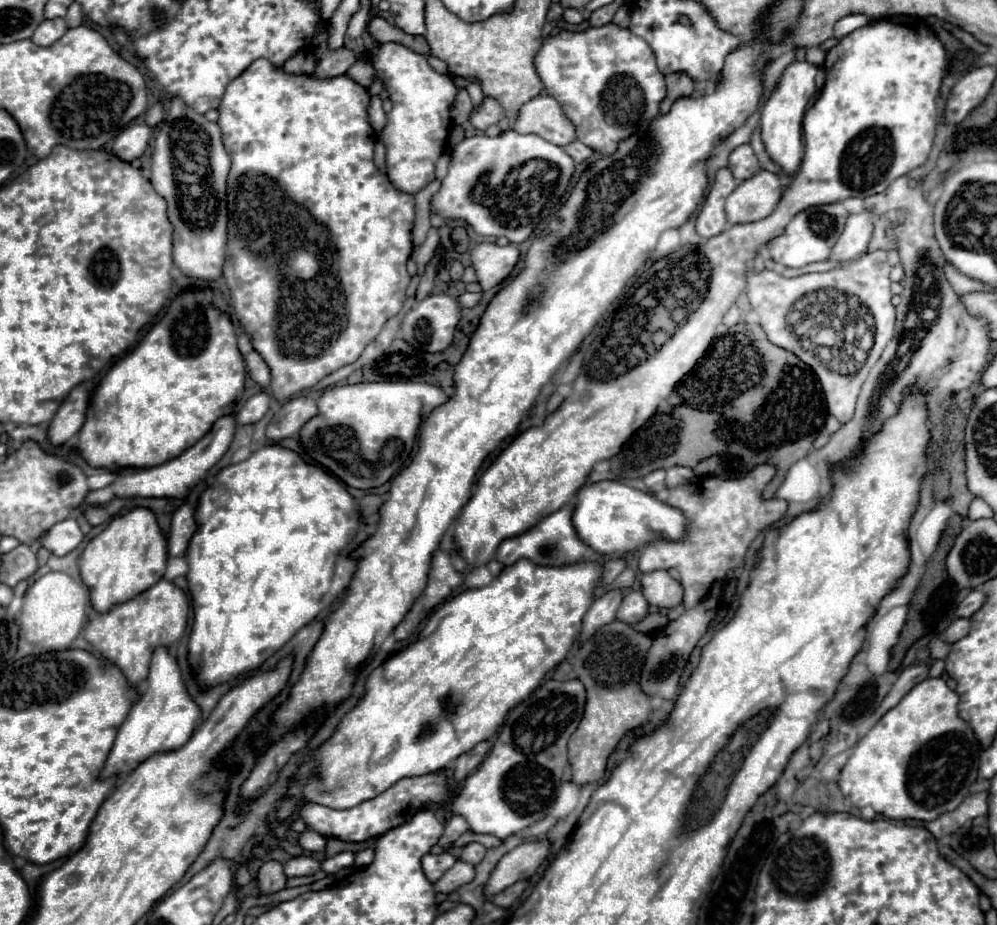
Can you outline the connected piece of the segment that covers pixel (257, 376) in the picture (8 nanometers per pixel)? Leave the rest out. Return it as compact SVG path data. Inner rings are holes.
M253 350L245 356L245 364L247 364L247 370L249 370L249 376L261 384L261 386L269 386L271 384L271 372L269 372L269 366L263 362L263 358Z

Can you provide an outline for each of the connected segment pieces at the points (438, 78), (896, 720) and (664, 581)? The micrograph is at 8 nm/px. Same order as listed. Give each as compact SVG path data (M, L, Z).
M379 44L369 52L369 58L375 64L377 76L385 78L387 92L393 102L393 110L387 114L387 124L379 132L379 142L387 152L387 176L397 190L417 194L435 180L433 168L445 150L447 130L451 124L449 110L457 88L451 76L439 74L429 66L427 56L417 54L401 44Z
M927 678L905 694L903 700L857 742L847 764L841 768L839 788L849 802L857 808L873 806L877 814L891 820L931 822L937 816L955 810L969 796L969 788L977 780L981 754L981 746L971 726L959 718L957 702L959 696L941 678Z
M653 570L643 574L641 594L653 606L675 608L683 600L683 586L673 580L667 570Z

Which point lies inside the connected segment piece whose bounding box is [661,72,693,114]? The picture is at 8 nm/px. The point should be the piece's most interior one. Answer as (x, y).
(678, 84)

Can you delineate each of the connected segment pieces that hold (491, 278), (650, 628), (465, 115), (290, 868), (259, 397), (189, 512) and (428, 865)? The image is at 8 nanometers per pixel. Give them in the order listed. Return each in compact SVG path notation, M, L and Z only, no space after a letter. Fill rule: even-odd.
M481 242L471 250L471 264L477 274L477 282L483 290L491 290L503 282L519 260L519 250L511 244L497 246L493 242Z
M649 614L647 618L643 618L643 622L635 624L633 628L639 630L639 632L649 632L649 634L653 634L653 632L657 632L659 628L667 626L667 622L669 622L669 620L667 620L665 614Z
M455 102L455 104L453 104L453 110L451 110L453 122L455 122L455 124L463 124L465 120L469 120L471 110L473 110L473 104L471 104L471 102Z
M297 856L297 858L291 858L289 862L285 862L287 876L309 876L309 874L315 874L317 870L321 870L321 862L309 858L309 856Z
M255 394L255 396L251 396L245 402L245 406L237 412L237 424L245 426L245 424L259 422L265 416L265 412L269 410L269 400L271 398L267 394Z
M185 502L177 508L171 520L171 532L169 532L169 554L171 556L183 556L187 550L187 544L191 536L195 534L195 518L193 508Z
M443 852L443 854L437 854L437 856L435 854L425 854L421 858L423 872L425 872L425 876L431 884L435 884L453 864L455 864L455 858L449 852Z

